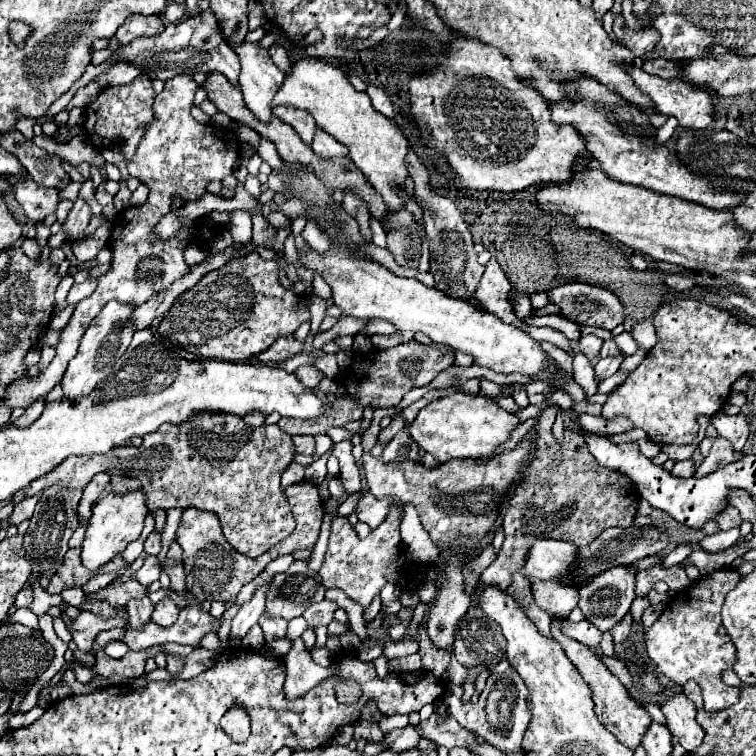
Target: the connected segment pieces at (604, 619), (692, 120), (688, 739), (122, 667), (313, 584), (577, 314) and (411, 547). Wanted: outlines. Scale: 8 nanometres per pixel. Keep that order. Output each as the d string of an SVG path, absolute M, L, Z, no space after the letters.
M620 566L610 568L580 588L578 606L588 622L606 632L628 614L636 596L634 586L636 582L632 570Z
M622 64L622 68L626 68L626 72L632 76L634 84L638 86L640 92L644 92L646 96L650 96L654 100L654 110L668 114L668 116L676 116L678 124L684 128L708 128L714 116L714 106L710 100L710 94L704 92L702 88L692 88L692 84L682 82L682 80L664 80L652 74L646 74L642 68L634 66L634 64Z
M684 692L672 694L662 702L662 712L666 716L666 724L674 738L684 746L684 750L692 752L696 746L700 746L704 738L704 730L696 722L696 706L692 700L684 696Z
M148 648L142 652L128 652L122 660L112 660L104 650L96 652L96 668L94 672L102 674L110 684L126 684L132 678L140 678L144 674L144 664L148 658L154 658L162 648Z
M294 562L286 572L276 574L270 582L264 614L272 618L282 616L284 620L302 616L310 604L324 600L324 590L318 572L308 570L304 562Z
M562 284L548 292L552 304L558 304L562 314L578 324L600 326L612 330L624 320L624 306L618 296L602 286L592 284Z
M412 504L404 507L404 516L400 524L400 534L406 544L408 556L414 564L430 564L438 558L440 550L432 544L428 532L422 528L416 508Z

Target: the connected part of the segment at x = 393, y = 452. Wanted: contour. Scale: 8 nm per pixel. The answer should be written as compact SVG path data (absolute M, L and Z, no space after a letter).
M406 428L404 430L400 430L394 438L392 438L392 442L384 448L384 452L382 452L382 460L384 462L398 462L398 460L409 459L414 462L422 463L422 458L418 454L418 448L409 448L409 445L412 444L414 440L410 438L410 434L406 432Z

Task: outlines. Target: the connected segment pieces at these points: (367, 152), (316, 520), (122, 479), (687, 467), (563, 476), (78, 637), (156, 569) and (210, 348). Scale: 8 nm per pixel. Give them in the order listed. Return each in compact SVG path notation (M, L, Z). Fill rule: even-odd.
M302 58L292 62L284 84L274 96L274 106L276 104L294 106L312 114L318 128L348 146L350 160L360 168L360 172L364 172L366 180L376 188L376 192L380 192L382 200L388 204L388 208L392 208L392 212L406 206L404 196L400 196L396 188L404 190L408 176L406 156L410 152L410 142L394 120L372 108L370 96L366 92L354 90L348 76L336 64L318 58Z
M304 480L286 488L286 498L296 518L294 546L280 546L278 554L282 554L282 550L284 554L290 554L294 550L312 550L320 534L320 524L324 516L324 506L318 496L318 488L312 482Z
M118 474L112 476L112 490L114 492L128 492L134 488L140 488L138 478L128 478L128 476L118 476Z
M692 460L676 462L670 474L674 474L674 476L680 476L680 478L690 478L690 476L694 474L694 462L692 462Z
M548 406L538 416L536 450L532 462L524 468L518 484L514 484L514 492L504 514L502 528L506 536L502 550L496 560L482 572L480 588L472 596L472 606L478 606L478 596L486 586L506 590L512 584L512 574L524 568L528 548L536 540L550 537L582 546L590 544L606 528L630 526L636 516L640 500L636 484L632 484L628 476L596 464L596 458L588 452L582 434L578 434L576 430L566 428L564 440L556 442L552 436L552 424L556 420L556 414L558 406Z
M80 612L80 616L76 620L72 620L72 640L76 642L76 646L82 652L90 652L92 640L96 638L96 634L100 634L102 630L108 630L108 628L127 627L129 621L129 617L114 616L114 618L106 620L105 617L92 614L92 612Z
M146 556L144 558L144 566L136 572L136 580L144 586L150 586L152 582L156 582L160 576L160 562L156 556Z
M252 252L248 256L230 260L230 264L224 264L220 270L212 270L194 288L184 292L184 296L180 296L180 300L176 300L176 304L172 304L172 308L166 312L164 320L158 326L158 332L198 358L242 362L270 348L276 338L292 336L304 322L310 322L307 301L280 284L278 264L274 260L264 260Z

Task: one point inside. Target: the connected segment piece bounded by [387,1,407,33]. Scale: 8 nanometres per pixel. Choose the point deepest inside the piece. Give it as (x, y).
(397, 19)

